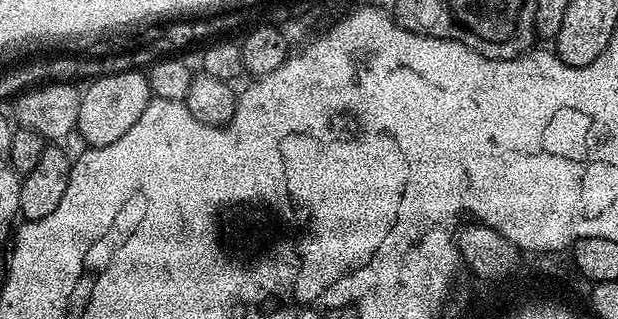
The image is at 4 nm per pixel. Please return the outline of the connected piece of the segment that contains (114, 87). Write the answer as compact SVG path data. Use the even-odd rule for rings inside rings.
M138 68L125 70L121 73L106 73L96 76L86 90L82 90L80 113L77 115L77 133L83 136L83 145L96 149L121 139L137 119L141 119L141 111L153 99L150 79L146 72Z

